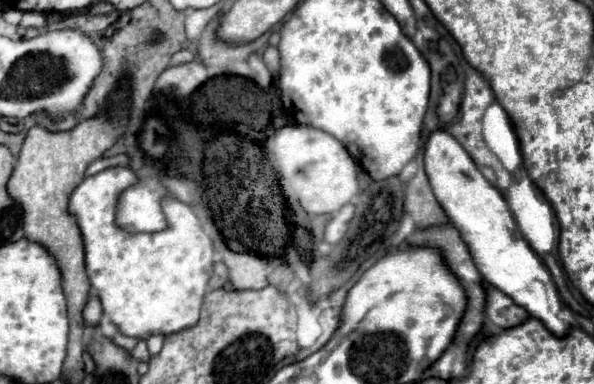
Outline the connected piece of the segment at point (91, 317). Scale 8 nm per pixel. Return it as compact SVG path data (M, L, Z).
M90 296L86 308L84 308L84 320L86 324L90 326L96 326L100 322L100 316L102 316L102 306L100 306L100 298L96 296Z

